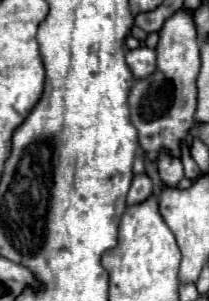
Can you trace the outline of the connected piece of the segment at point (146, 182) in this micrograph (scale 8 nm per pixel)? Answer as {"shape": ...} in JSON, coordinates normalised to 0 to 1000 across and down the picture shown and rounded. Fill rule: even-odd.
{"shape":[[[684,571],[684,578],[656,578],[636,591],[636,611],[627,611],[627,631],[608,645],[608,678],[656,678],[656,671],[684,671],[732,631],[732,605],[722,591]]]}

